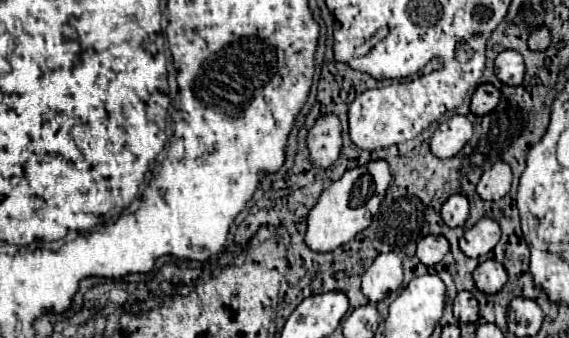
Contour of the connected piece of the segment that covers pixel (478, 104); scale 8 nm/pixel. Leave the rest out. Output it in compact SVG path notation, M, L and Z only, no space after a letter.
M481 84L471 98L471 112L481 116L481 112L491 112L499 102L499 90L493 84Z

